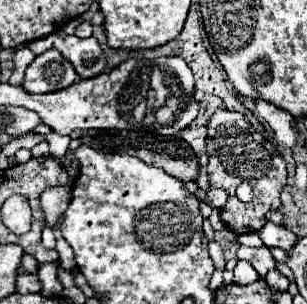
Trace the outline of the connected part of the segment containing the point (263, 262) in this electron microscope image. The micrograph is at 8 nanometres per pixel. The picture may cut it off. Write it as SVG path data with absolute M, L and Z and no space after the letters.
M240 245L236 257L238 259L246 259L262 277L264 277L266 271L274 269L274 265L276 265L276 261L274 261L274 257L272 257L268 247L258 247L256 249L256 247L244 247L244 245Z

